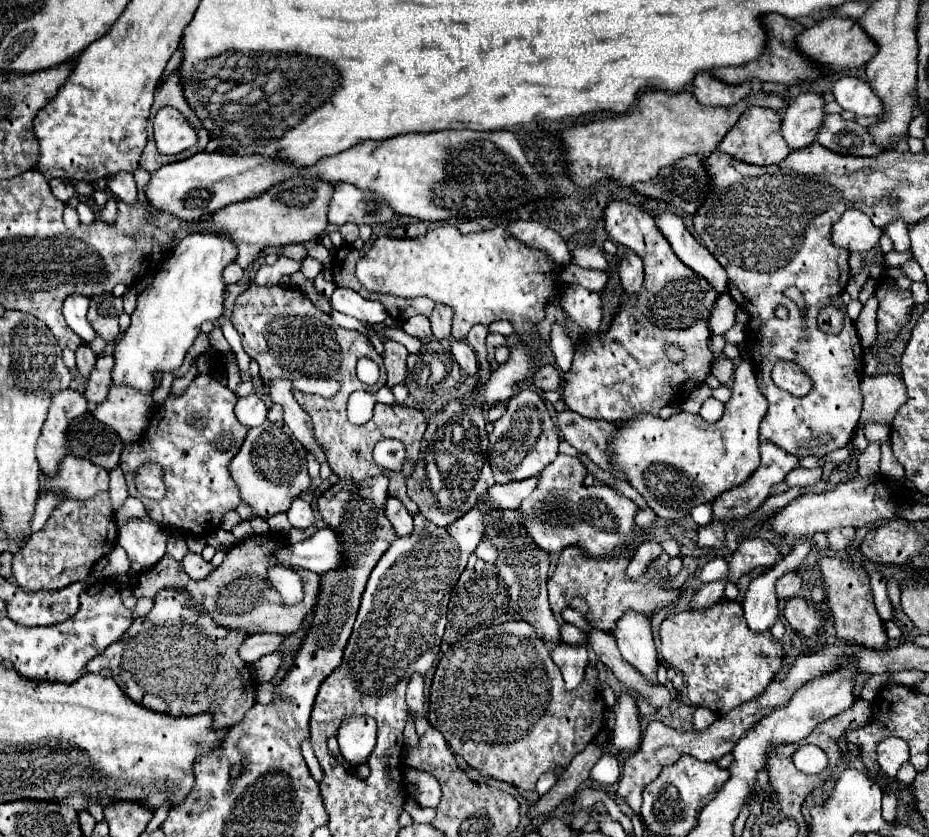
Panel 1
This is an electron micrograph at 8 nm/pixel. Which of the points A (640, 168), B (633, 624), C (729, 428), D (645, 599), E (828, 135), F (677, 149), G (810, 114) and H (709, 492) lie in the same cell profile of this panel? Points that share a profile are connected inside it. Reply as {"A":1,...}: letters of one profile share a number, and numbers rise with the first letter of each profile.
{"A":1,"B":2,"C":3,"D":4,"E":5,"F":1,"G":6,"H":3}

